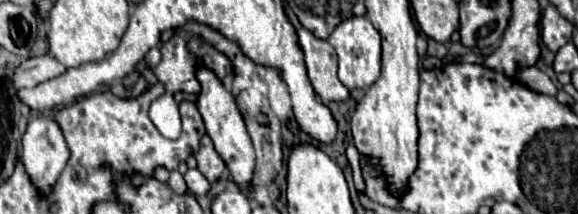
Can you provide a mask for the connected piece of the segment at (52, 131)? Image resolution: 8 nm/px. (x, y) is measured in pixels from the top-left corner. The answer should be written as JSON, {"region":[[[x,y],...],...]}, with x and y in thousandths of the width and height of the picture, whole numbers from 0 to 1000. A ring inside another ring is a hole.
{"region":[[[76,533],[52,551],[48,598],[38,636],[38,748],[42,748],[45,804],[52,813],[59,869],[69,879],[76,907],[83,907],[87,879],[93,869],[93,850],[100,841],[104,804],[111,794],[118,738],[121,738],[121,701],[111,654],[111,626],[104,607],[104,579],[93,551],[76,542]]]}

